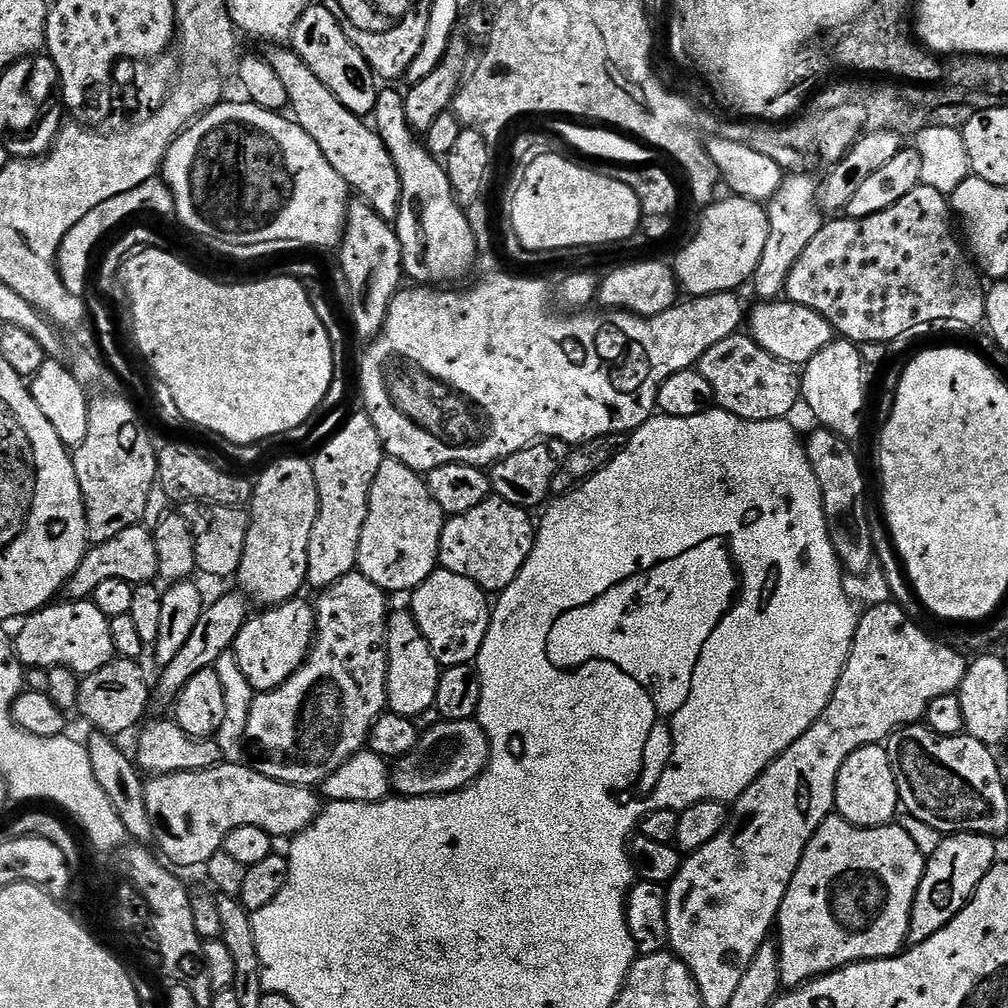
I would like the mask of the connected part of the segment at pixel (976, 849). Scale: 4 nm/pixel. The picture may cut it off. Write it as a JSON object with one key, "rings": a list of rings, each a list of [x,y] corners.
{"rings":[[[957,832],[943,837],[940,848],[935,850],[932,856],[927,857],[924,866],[924,877],[918,886],[918,894],[914,898],[912,907],[910,930],[908,931],[909,945],[926,942],[926,938],[938,934],[938,930],[942,930],[942,926],[950,923],[966,907],[974,890],[978,890],[982,878],[986,878],[986,874],[991,870],[993,864],[997,863],[996,844],[997,841],[993,837],[980,836],[976,832]]]}

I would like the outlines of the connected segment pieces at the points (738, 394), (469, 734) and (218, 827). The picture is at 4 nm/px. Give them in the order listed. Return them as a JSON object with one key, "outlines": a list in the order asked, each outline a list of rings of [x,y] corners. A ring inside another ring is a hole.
{"outlines":[[[[737,334],[718,342],[718,346],[710,346],[706,354],[702,354],[698,371],[706,382],[710,382],[710,390],[714,390],[715,407],[726,410],[738,418],[747,420],[783,420],[791,417],[796,404],[801,403],[801,373],[793,365],[774,358],[748,334]]],[[[475,719],[470,720],[440,720],[433,728],[424,728],[420,740],[414,750],[401,756],[391,765],[392,792],[397,797],[406,796],[447,796],[449,792],[457,792],[473,780],[478,779],[488,766],[488,739],[482,726]]],[[[221,762],[201,772],[153,775],[145,783],[152,839],[155,847],[160,847],[159,855],[169,865],[177,869],[207,865],[208,859],[223,849],[226,834],[238,826],[258,826],[258,830],[266,830],[274,838],[291,838],[309,828],[320,815],[322,800],[317,793],[317,797],[312,793],[315,791],[311,787],[271,780],[255,767],[246,765]]]]}

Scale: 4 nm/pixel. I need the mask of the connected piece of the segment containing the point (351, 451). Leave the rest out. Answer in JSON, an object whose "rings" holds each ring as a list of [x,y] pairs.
{"rings":[[[357,410],[320,448],[316,460],[311,461],[318,486],[318,518],[310,534],[308,547],[307,587],[315,590],[328,588],[346,578],[356,568],[362,526],[370,506],[370,490],[378,474],[378,466],[386,458],[378,430],[370,422],[367,412]]]}

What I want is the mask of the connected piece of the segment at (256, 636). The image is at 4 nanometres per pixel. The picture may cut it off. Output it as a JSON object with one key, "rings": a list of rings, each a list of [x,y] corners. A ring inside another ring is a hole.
{"rings":[[[304,598],[287,600],[285,604],[265,607],[260,613],[249,615],[248,621],[242,626],[234,645],[238,658],[238,666],[242,666],[242,674],[246,674],[246,682],[250,682],[253,693],[272,692],[282,686],[302,666],[308,657],[314,639],[316,626],[316,610],[311,603],[307,604]]]}

